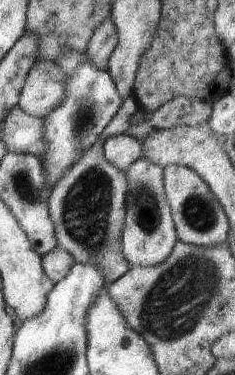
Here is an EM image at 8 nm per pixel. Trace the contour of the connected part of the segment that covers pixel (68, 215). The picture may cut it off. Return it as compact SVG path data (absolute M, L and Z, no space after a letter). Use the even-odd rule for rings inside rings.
M132 96L124 99L119 112L107 124L91 150L71 170L67 170L49 196L49 216L58 246L66 250L75 263L95 266L108 285L119 280L131 268L131 264L122 252L127 176L105 160L103 147L108 137L121 134L129 128L136 111L138 106L135 99Z

